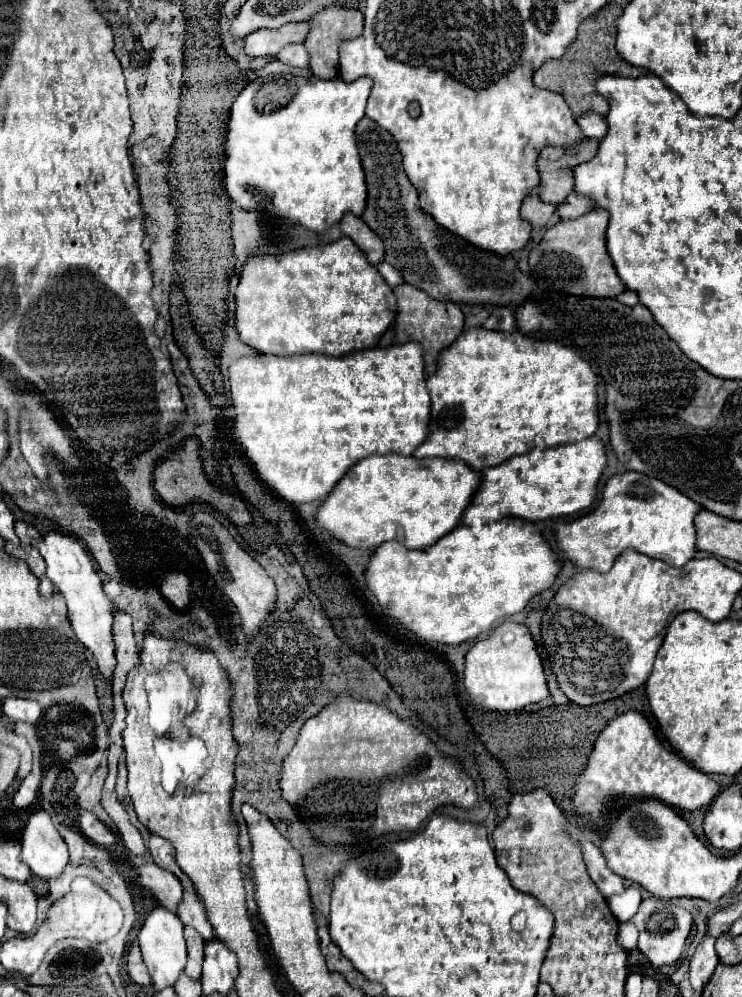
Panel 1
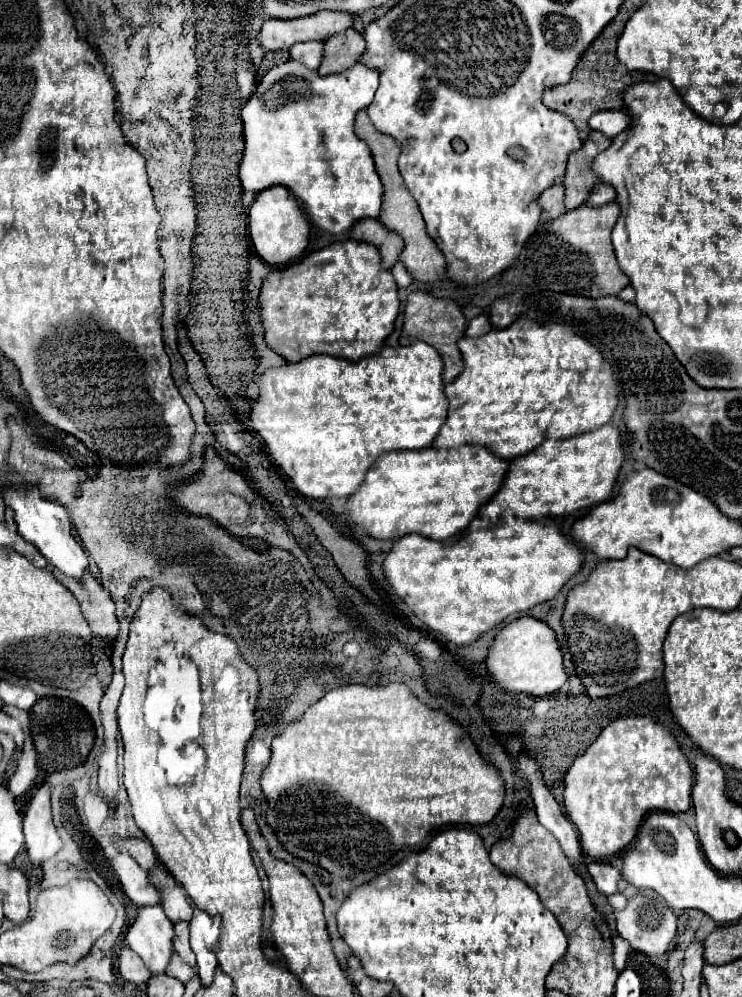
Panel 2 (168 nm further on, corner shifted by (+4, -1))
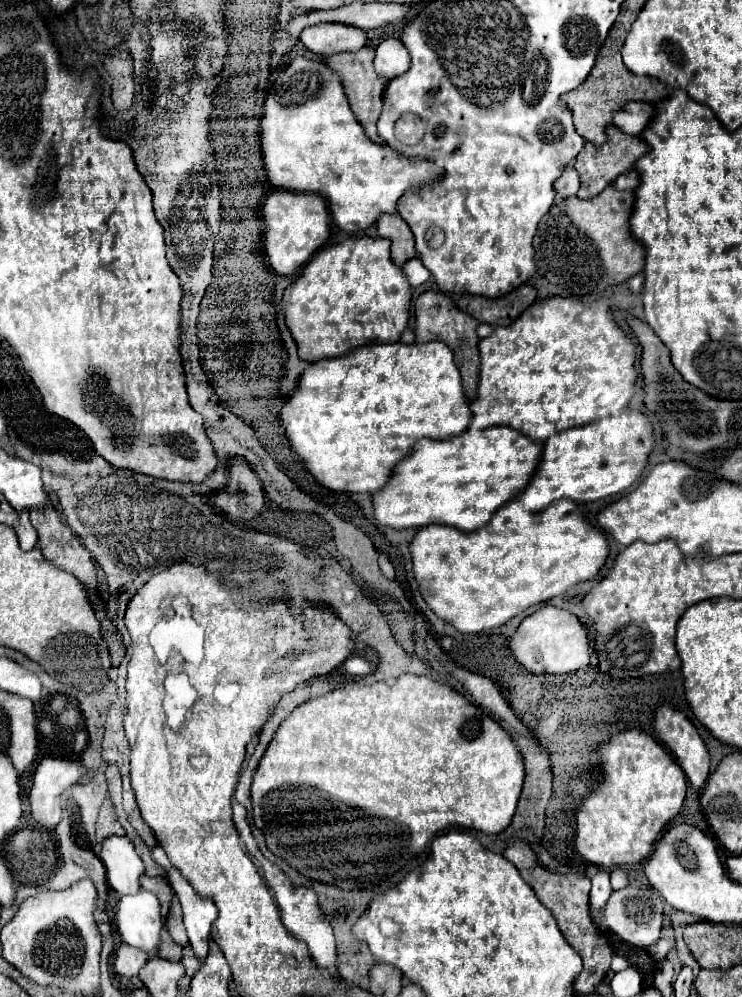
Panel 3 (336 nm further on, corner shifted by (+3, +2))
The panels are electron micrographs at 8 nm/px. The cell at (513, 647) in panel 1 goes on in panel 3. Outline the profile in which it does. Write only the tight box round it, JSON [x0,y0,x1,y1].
[510,606,592,674]

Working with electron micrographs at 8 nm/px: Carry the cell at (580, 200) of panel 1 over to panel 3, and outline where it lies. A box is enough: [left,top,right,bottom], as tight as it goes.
[614,168,640,190]

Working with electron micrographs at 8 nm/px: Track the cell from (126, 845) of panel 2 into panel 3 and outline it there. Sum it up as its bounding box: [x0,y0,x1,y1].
[152,846,218,960]

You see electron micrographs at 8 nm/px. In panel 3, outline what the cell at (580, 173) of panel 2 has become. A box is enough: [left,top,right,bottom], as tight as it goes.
[574,124,650,198]

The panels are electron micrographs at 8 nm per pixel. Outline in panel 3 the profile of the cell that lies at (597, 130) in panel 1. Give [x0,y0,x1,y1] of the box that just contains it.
[614,102,654,136]

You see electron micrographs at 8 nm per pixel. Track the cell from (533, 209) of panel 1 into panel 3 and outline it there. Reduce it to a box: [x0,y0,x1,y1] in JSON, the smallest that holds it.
[554,166,580,198]

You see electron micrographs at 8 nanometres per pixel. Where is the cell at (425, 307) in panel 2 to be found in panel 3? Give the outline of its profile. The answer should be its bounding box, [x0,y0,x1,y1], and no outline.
[416,292,480,398]

